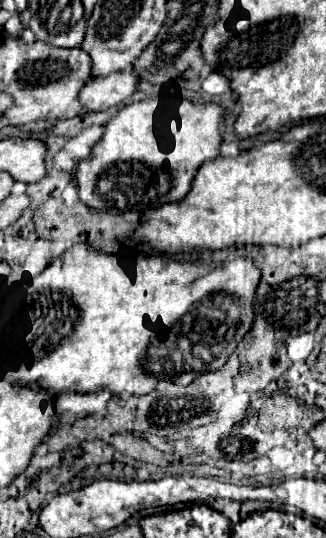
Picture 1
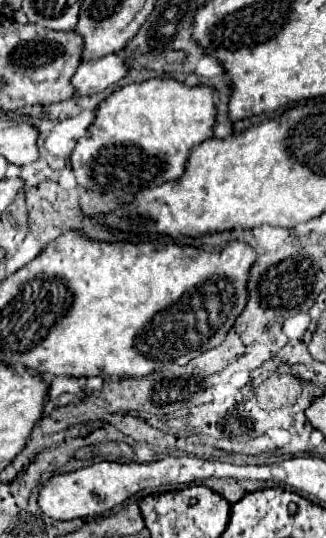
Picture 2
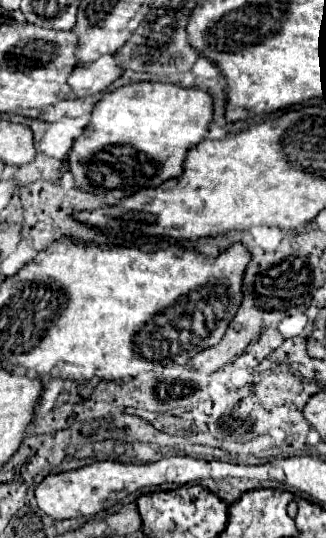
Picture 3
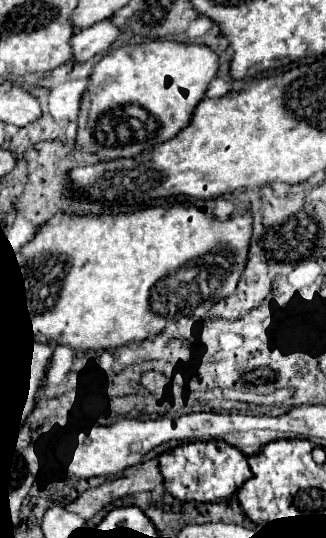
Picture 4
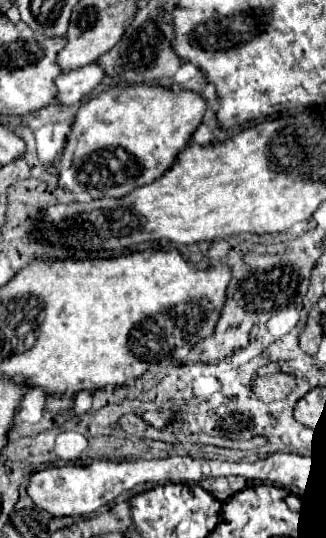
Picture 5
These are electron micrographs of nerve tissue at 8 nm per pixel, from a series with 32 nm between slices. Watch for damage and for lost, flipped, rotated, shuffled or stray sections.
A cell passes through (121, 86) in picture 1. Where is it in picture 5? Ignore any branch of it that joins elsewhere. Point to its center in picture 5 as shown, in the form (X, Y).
(71, 86)

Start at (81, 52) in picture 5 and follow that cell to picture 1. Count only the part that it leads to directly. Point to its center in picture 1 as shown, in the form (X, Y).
(132, 3)

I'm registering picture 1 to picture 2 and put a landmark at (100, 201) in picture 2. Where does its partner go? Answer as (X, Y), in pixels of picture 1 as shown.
(102, 219)

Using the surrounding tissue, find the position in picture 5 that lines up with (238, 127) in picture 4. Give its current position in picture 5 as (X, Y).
(225, 173)

